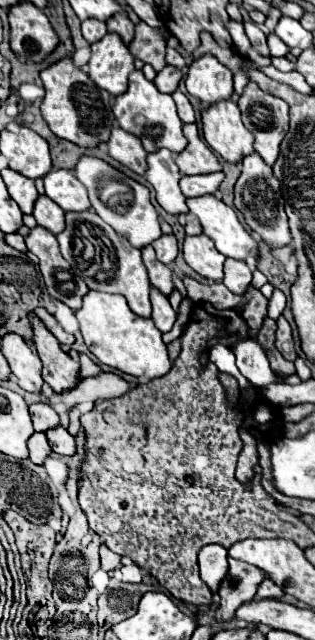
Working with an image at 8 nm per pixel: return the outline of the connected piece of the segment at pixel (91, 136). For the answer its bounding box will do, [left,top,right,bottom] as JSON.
[40,58,116,148]

